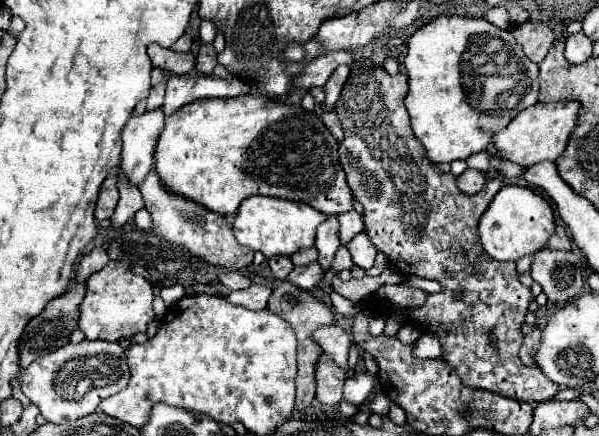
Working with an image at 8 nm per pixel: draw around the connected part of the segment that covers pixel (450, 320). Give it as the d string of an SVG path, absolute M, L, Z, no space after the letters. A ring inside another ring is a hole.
M357 61L353 63L349 81L345 83L341 97L335 105L335 111L343 123L345 139L339 143L339 157L341 167L347 173L347 183L353 191L353 197L365 207L365 233L369 235L371 243L377 251L385 253L391 265L401 275L415 275L425 279L437 279L443 285L441 293L427 295L427 303L421 307L397 307L385 305L381 311L383 317L399 317L405 321L413 321L423 325L429 333L439 337L443 355L441 359L447 361L463 385L473 389L485 389L503 397L511 397L517 401L527 403L541 403L549 401L557 395L559 387L549 377L543 375L539 367L525 367L519 359L519 347L523 343L521 325L529 311L529 303L533 301L533 293L529 287L521 285L517 279L515 263L499 263L493 261L483 247L479 245L477 223L497 191L503 187L503 175L497 173L489 179L477 195L465 195L457 191L455 177L451 173L443 173L435 163L429 163L425 155L425 147L421 147L419 139L413 135L409 125L409 115L405 109L405 95L409 93L407 75L389 75L383 67L373 65L371 61ZM463 291L463 299L457 301L453 295Z

